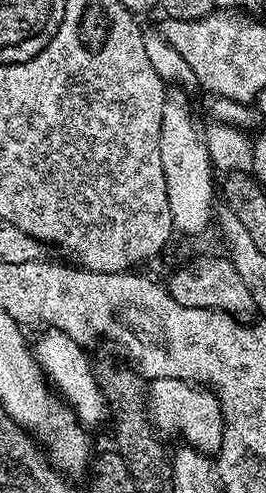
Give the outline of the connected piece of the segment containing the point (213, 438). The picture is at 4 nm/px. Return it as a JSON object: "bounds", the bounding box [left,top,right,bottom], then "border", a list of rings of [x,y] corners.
{"bounds":[147,377,224,454],"border":[[[157,377],[147,386],[147,414],[161,434],[177,433],[181,442],[187,443],[199,453],[215,454],[224,438],[224,416],[218,399],[204,387],[178,379]]]}

